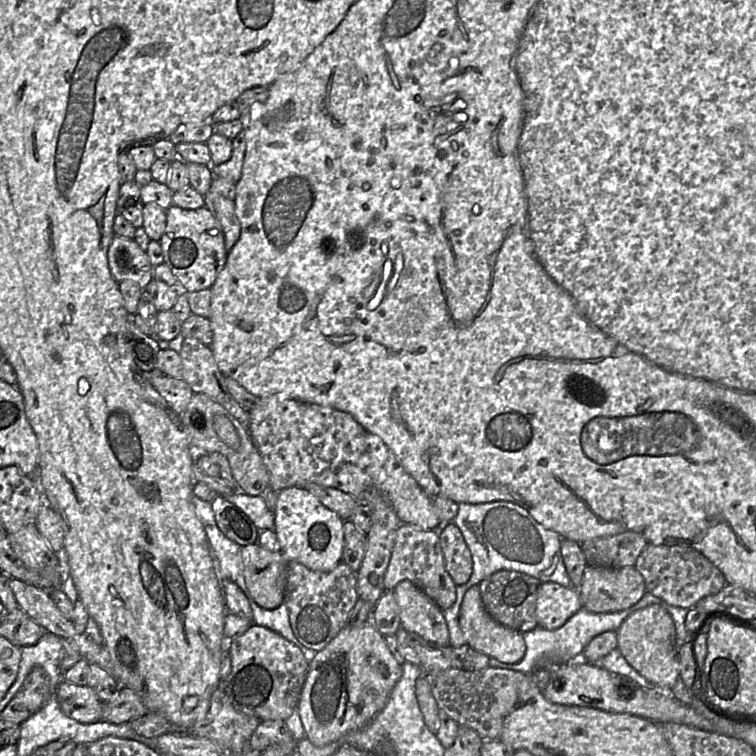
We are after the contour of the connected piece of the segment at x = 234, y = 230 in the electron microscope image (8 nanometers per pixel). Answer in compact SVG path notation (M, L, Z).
M211 190L204 195L204 200L205 207L221 223L225 238L225 249L228 254L238 241L241 233L240 221L235 212L235 203L233 200Z

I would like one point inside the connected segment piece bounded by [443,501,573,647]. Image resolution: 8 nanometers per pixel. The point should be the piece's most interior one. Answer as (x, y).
(500, 535)

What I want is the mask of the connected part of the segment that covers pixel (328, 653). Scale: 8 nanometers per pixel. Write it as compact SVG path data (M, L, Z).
M372 621L360 626L347 624L309 663L297 710L306 738L315 746L324 746L342 738L346 733L361 729L387 704L390 694L402 676L402 663L390 652L384 636Z

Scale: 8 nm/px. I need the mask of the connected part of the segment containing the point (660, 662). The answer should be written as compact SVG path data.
M656 604L631 613L616 630L617 648L628 664L655 687L672 690L680 676L675 626L664 607Z

